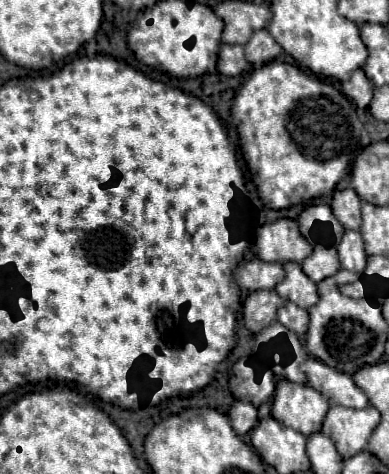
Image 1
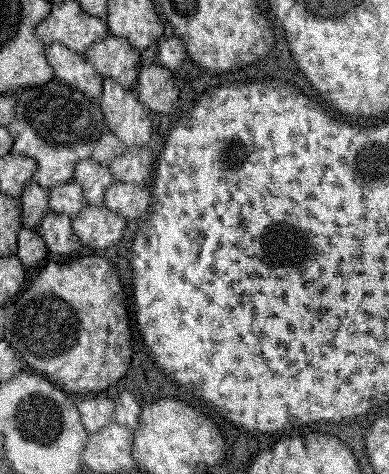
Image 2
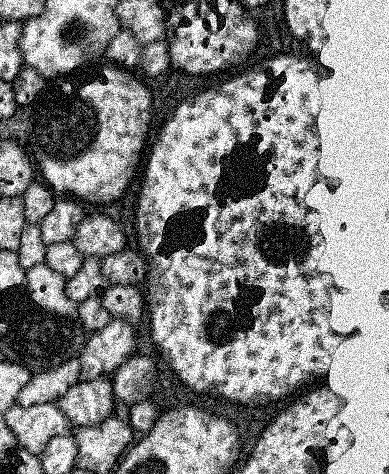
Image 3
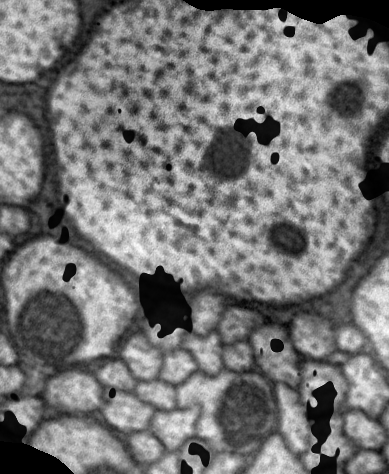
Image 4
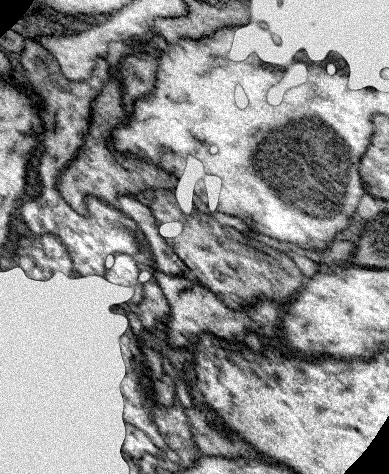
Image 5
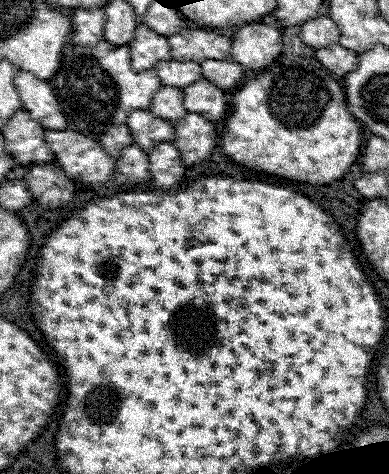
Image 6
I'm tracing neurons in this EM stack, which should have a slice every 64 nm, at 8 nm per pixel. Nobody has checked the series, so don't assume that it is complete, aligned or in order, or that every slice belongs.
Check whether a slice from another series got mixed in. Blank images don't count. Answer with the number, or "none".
5

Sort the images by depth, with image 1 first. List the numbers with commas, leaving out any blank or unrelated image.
1, 4, 3, 2, 6

